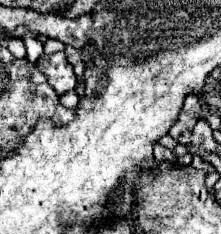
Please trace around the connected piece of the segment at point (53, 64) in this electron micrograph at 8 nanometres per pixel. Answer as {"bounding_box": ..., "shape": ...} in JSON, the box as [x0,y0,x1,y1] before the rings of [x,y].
{"bounding_box":[36,52,78,94],"shape":[[[56,52],[56,54],[42,54],[36,62],[38,70],[46,76],[48,84],[58,92],[58,94],[64,94],[72,88],[76,88],[78,80],[76,80],[76,74],[70,66],[70,62],[66,60],[66,54],[64,52]]]}

